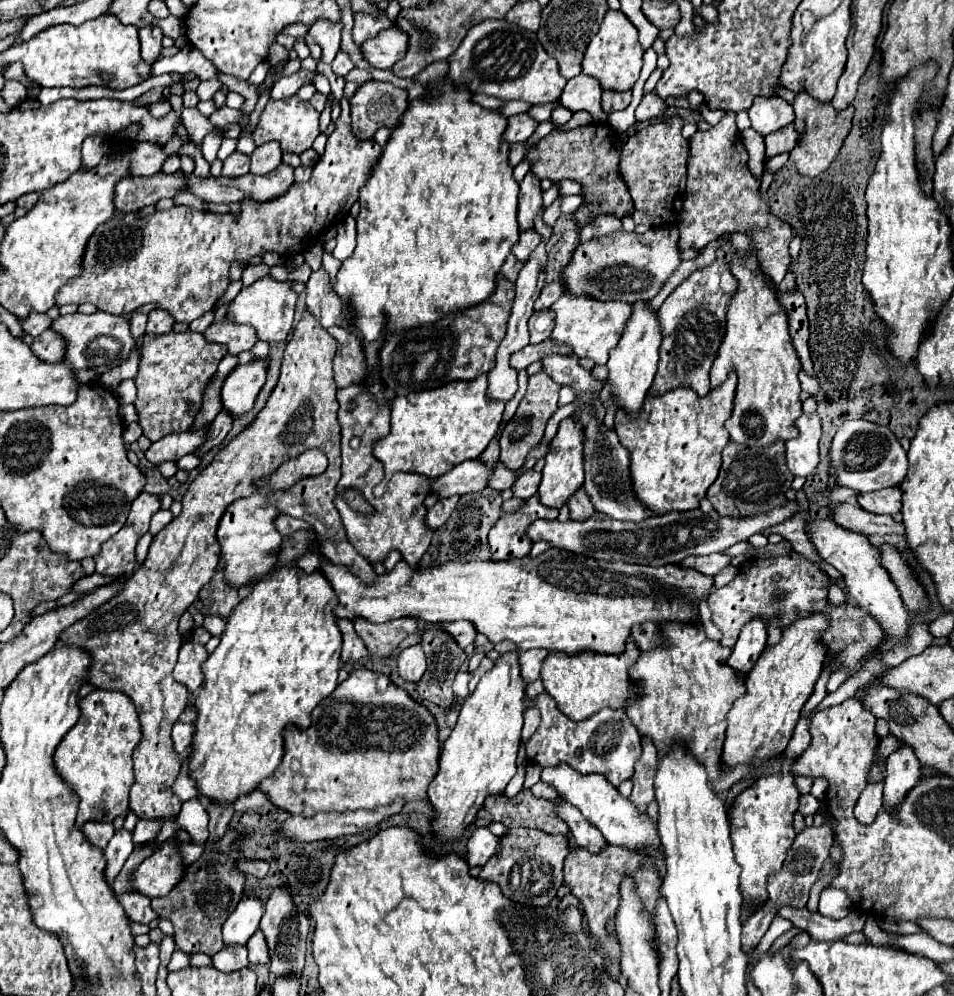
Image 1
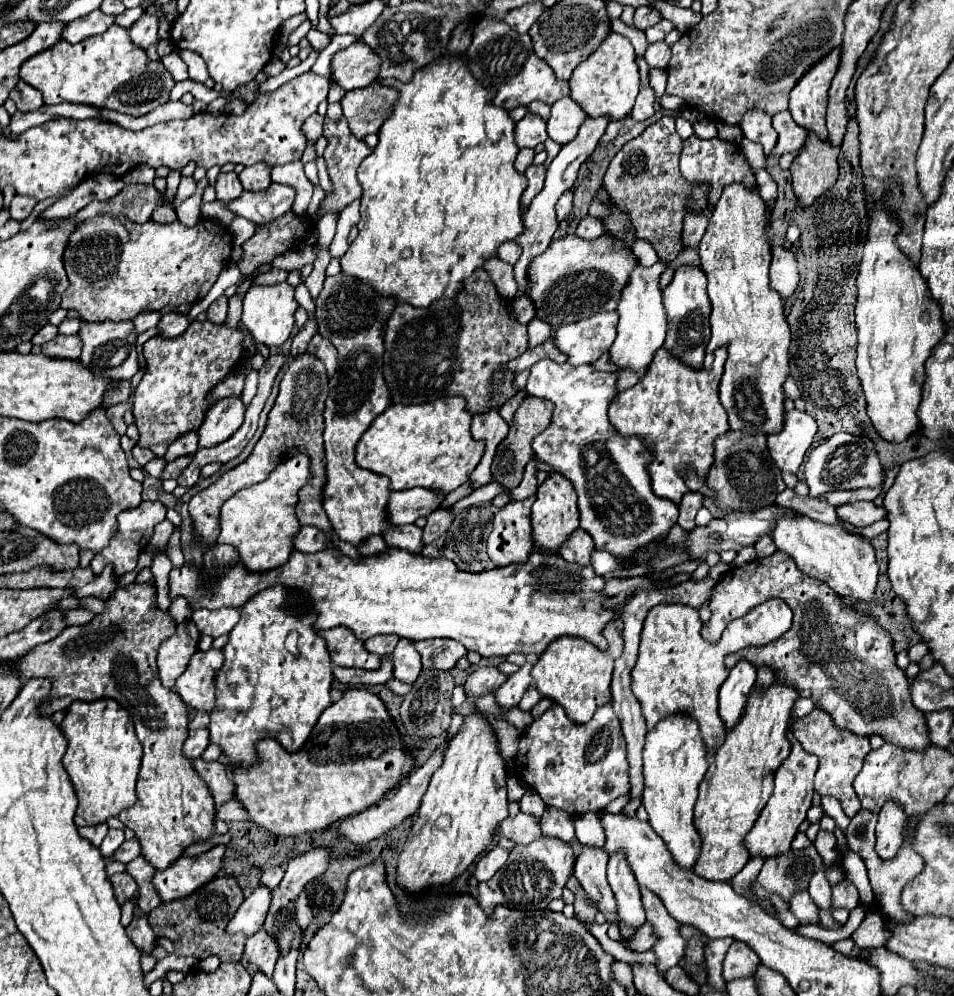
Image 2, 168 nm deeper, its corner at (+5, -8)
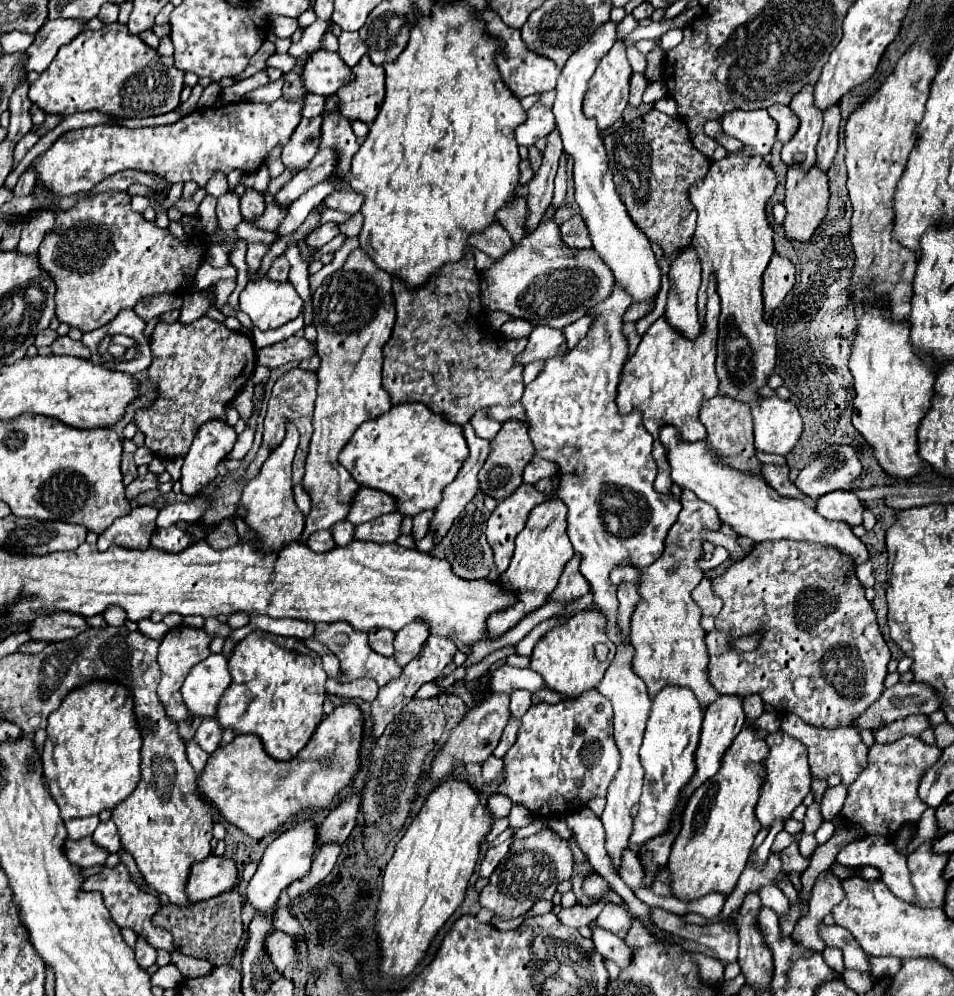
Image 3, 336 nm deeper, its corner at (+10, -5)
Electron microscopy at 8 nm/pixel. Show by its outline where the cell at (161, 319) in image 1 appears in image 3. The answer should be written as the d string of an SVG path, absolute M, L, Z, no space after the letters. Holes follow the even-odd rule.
M194 291L194 295L188 295L188 301L184 299L184 305L180 311L180 323L192 323L204 317L212 305L214 305L214 295Z

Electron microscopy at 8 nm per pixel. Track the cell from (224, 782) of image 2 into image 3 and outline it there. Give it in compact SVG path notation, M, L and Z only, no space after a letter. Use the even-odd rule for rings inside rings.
M192 739L186 743L186 757L196 773L200 773L208 761L208 753L204 753L204 749L200 749L200 745L196 745Z

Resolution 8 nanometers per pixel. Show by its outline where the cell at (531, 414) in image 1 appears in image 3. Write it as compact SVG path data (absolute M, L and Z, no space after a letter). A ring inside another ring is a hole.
M506 421L502 425L500 433L490 441L492 449L488 453L488 459L486 459L484 467L480 469L480 491L484 495L502 501L510 493L514 493L516 487L520 487L522 471L528 465L528 461L534 457L532 441L528 441L528 433L526 431L528 431L526 425L522 425L520 421Z

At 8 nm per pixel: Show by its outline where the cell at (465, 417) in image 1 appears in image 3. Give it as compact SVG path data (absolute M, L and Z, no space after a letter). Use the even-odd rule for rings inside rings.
M396 405L376 421L362 423L338 461L362 487L378 489L396 499L396 511L414 517L434 509L442 499L442 489L454 481L460 465L468 457L462 427L434 415L426 405Z

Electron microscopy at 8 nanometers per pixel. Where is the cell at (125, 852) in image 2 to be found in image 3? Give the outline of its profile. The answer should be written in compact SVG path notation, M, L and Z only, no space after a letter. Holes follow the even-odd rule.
M84 837L80 841L72 841L72 839L66 839L64 841L64 851L66 851L66 857L72 865L78 865L78 867L92 867L92 865L100 865L104 863L104 859L110 855L108 851L100 849L98 845L94 845L92 839Z

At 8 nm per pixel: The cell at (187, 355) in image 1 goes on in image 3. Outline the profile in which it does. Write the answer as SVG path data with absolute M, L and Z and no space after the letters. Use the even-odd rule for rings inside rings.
M202 317L198 321L192 321L188 325L176 321L176 323L158 323L152 333L152 355L154 361L150 365L150 379L158 385L158 399L146 407L136 411L136 427L146 435L146 447L152 449L152 453L162 461L172 461L176 457L186 457L190 443L204 425L204 421L222 419L226 421L226 407L232 403L232 399L242 391L246 381L252 377L256 367L256 349L248 335L230 331L226 325L216 323L210 317Z

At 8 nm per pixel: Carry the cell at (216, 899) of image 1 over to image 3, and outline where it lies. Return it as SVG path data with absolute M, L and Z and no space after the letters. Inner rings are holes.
M230 891L224 897L226 901L218 897L190 907L176 907L172 903L162 905L152 921L174 935L174 945L180 953L206 959L212 965L228 965L236 953L238 941L242 939L242 897L238 895L238 891Z

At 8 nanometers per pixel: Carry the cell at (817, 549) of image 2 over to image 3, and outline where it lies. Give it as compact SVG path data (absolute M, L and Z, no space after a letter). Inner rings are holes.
M662 425L660 443L668 449L672 481L680 489L690 489L698 495L698 499L714 505L718 509L720 519L728 523L738 535L750 537L756 543L792 539L792 541L812 541L812 543L822 543L822 545L834 545L842 553L850 555L856 565L864 563L870 557L866 545L852 533L852 529L846 523L826 521L804 501L798 501L792 497L780 497L764 481L762 475L738 473L738 469L724 465L718 453L708 445L706 439L698 443L680 441L680 435L676 433L676 429L672 429L672 425Z

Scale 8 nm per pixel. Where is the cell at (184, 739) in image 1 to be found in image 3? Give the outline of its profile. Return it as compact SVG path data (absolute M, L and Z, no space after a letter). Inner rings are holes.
M204 719L200 723L194 739L206 753L214 753L222 741L222 725L216 719Z

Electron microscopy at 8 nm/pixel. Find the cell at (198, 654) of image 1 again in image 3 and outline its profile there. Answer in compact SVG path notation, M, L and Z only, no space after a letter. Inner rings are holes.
M210 655L188 673L182 685L182 697L192 715L214 717L218 701L230 685L228 659L224 655Z

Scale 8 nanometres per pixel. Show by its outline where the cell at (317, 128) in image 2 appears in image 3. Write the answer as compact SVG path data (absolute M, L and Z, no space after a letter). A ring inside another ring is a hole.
M320 115L314 119L300 121L300 125L292 133L288 145L284 145L284 149L282 149L282 161L284 161L286 169L298 173L320 151L320 125L322 125Z

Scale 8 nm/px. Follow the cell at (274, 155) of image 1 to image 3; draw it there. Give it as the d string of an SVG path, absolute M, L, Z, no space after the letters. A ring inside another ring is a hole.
M246 189L246 195L240 201L240 211L242 211L242 219L244 221L254 221L256 217L260 217L264 213L264 197L262 193L254 191L254 189Z

